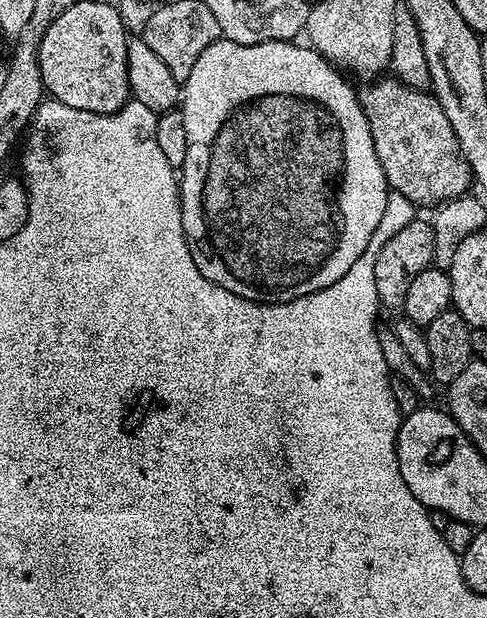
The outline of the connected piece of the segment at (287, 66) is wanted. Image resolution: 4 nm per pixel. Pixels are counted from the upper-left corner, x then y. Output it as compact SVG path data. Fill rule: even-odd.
M223 38L216 40L210 46L206 46L206 50L202 50L202 54L198 54L198 58L188 69L188 76L182 82L182 111L184 121L186 122L186 158L184 159L183 168L178 172L178 187L180 190L180 209L182 210L182 230L184 237L188 243L190 254L194 258L194 266L198 266L198 270L210 282L214 282L218 286L222 286L226 290L230 290L239 296L245 296L247 300L263 298L268 302L279 302L282 300L292 300L296 296L305 296L306 294L314 294L318 290L322 290L326 286L330 286L334 282L338 282L338 278L342 278L342 274L346 274L350 270L350 266L354 266L358 262L358 258L362 258L369 251L368 243L372 240L372 235L380 232L380 224L384 221L382 218L382 210L386 208L386 198L390 191L388 179L382 170L382 162L378 162L378 154L374 154L374 138L370 134L370 126L368 119L364 113L364 107L360 105L360 98L357 89L351 88L344 81L345 76L335 65L329 64L315 48L305 46L303 43L286 41L264 41L258 42L257 45L238 45L237 42L230 42Z

